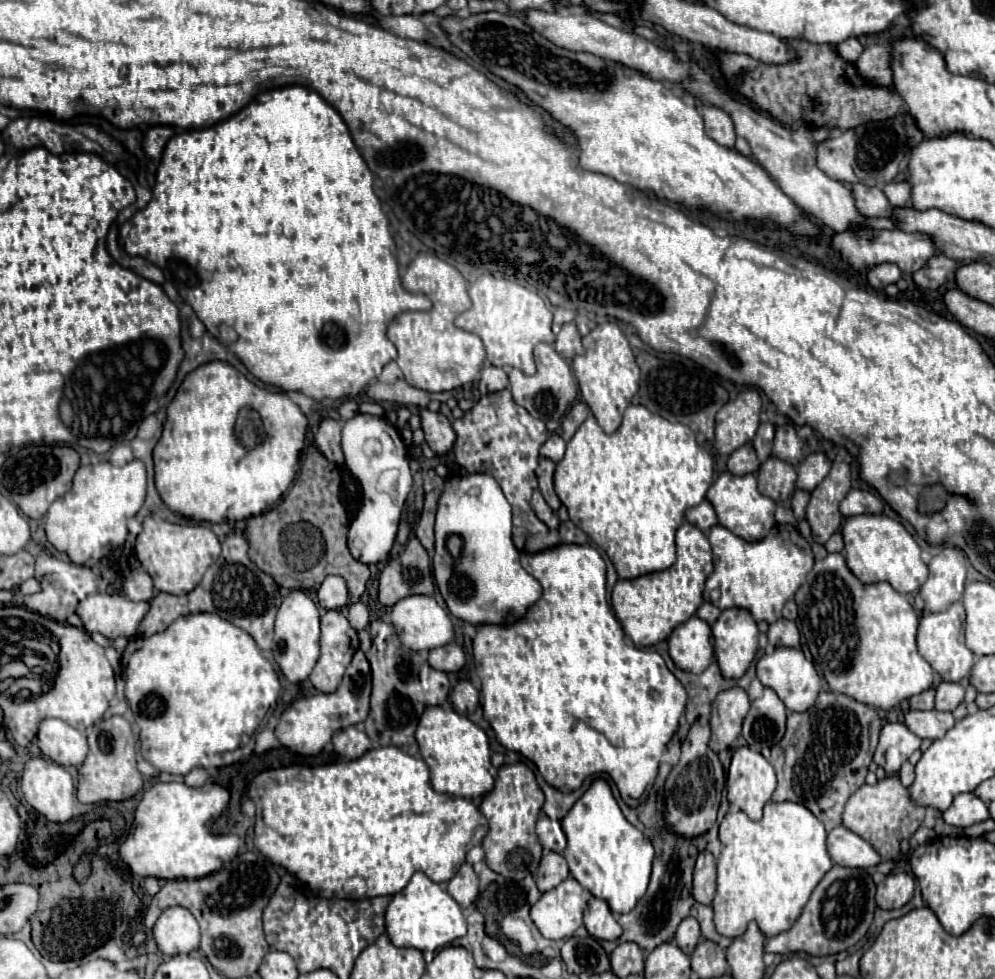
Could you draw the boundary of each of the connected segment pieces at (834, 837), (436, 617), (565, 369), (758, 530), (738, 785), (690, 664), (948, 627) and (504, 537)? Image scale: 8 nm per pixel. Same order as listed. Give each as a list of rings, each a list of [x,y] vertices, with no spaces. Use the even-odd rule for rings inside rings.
[[[842,825],[834,827],[828,833],[828,853],[832,861],[842,867],[872,869],[882,861],[880,853],[868,841],[864,841],[860,835],[852,833]]]
[[[410,595],[410,597],[404,597],[402,601],[398,601],[392,607],[390,617],[398,631],[402,645],[406,645],[408,649],[430,651],[430,649],[436,649],[438,645],[446,645],[454,639],[454,629],[452,629],[452,621],[450,621],[448,612],[438,605],[432,596]]]
[[[538,343],[534,347],[534,357],[536,357],[536,367],[538,371],[528,377],[524,375],[520,369],[512,369],[510,371],[510,387],[512,387],[512,397],[514,401],[524,407],[534,419],[554,419],[560,421],[566,413],[566,409],[570,409],[574,397],[578,395],[578,385],[576,385],[576,377],[572,375],[568,363],[556,353],[556,349],[548,343]]]
[[[722,473],[714,481],[714,485],[708,489],[706,499],[714,505],[718,523],[722,527],[730,529],[734,535],[742,537],[744,541],[762,541],[770,533],[770,529],[776,525],[776,521],[774,521],[776,503],[770,497],[764,497],[758,493],[754,475],[736,477],[732,473]]]
[[[748,747],[736,749],[726,775],[728,801],[742,809],[750,819],[762,817],[762,807],[776,789],[776,773],[762,753]]]
[[[696,615],[690,617],[690,621],[684,621],[670,633],[668,651],[678,669],[702,673],[714,657],[710,625]]]
[[[962,603],[950,605],[950,609],[942,613],[930,613],[920,619],[917,632],[917,648],[922,657],[930,663],[930,667],[944,679],[944,681],[962,681],[968,677],[974,665],[974,653],[965,645],[964,624],[965,610]]]
[[[486,473],[446,477],[436,511],[436,553],[432,559],[432,569],[434,581],[450,613],[472,625],[522,619],[526,609],[540,599],[542,587],[520,567],[518,557],[520,555],[512,543],[512,507],[506,501],[496,479]]]

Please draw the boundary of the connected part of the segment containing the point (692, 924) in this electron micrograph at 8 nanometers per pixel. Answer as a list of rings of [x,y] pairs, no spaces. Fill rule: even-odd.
[[[686,917],[686,919],[678,925],[678,931],[676,931],[676,937],[674,937],[676,945],[678,945],[686,955],[690,955],[690,953],[694,951],[694,947],[698,945],[700,939],[702,939],[702,935],[700,935],[700,925],[698,925],[698,921],[696,921],[694,917]]]

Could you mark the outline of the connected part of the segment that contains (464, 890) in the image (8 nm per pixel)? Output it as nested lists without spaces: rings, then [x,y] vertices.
[[[464,863],[458,873],[448,881],[446,891],[458,901],[462,907],[470,907],[478,897],[478,875],[474,873],[470,863]]]

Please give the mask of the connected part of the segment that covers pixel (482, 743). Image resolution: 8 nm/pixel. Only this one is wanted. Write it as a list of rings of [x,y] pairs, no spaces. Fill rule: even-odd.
[[[430,707],[420,719],[420,725],[416,729],[416,741],[422,759],[430,769],[430,783],[434,791],[474,799],[486,795],[492,789],[494,777],[488,737],[468,717],[458,715],[454,709]]]

